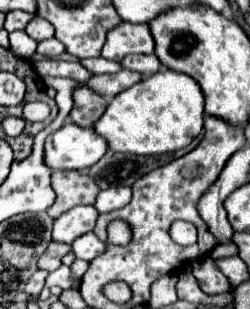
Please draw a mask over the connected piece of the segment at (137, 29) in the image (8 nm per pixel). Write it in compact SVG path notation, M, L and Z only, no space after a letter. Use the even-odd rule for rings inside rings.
M121 22L115 28L107 32L105 46L101 50L103 58L111 58L115 62L121 62L119 54L153 54L155 42L145 24L129 24ZM107 54L107 56L105 56Z

